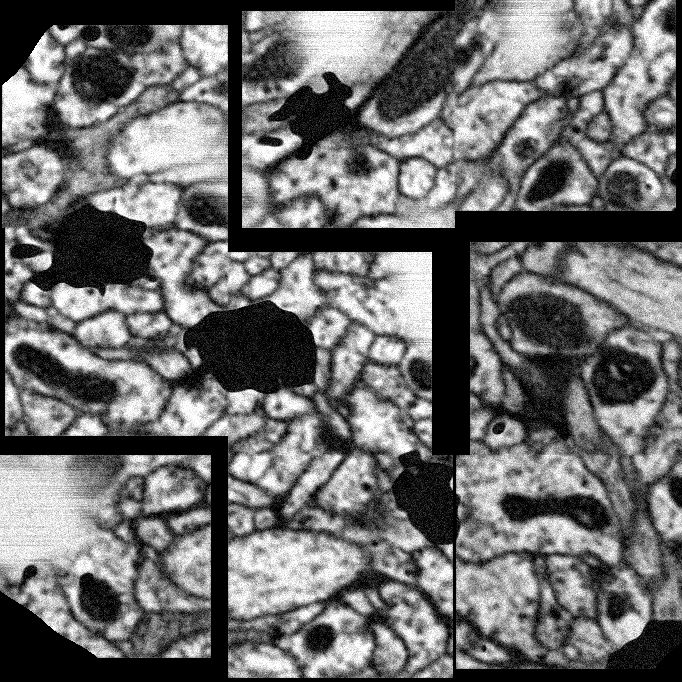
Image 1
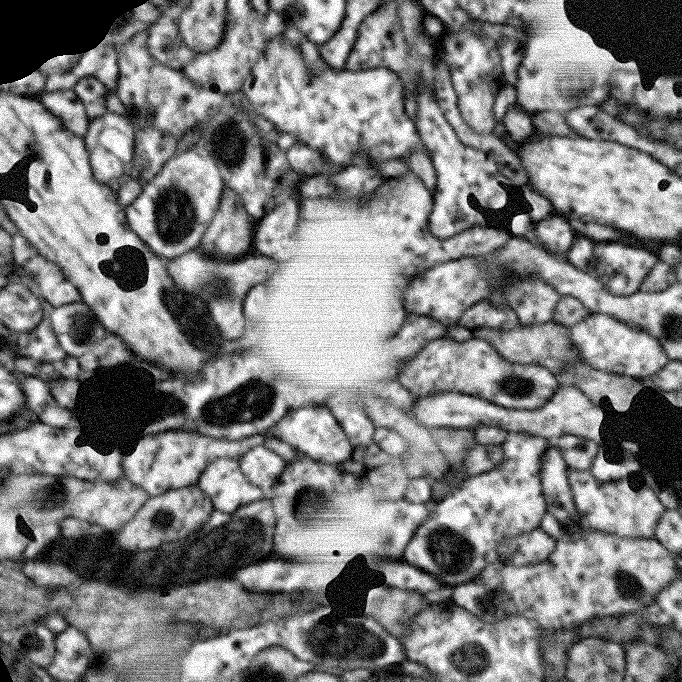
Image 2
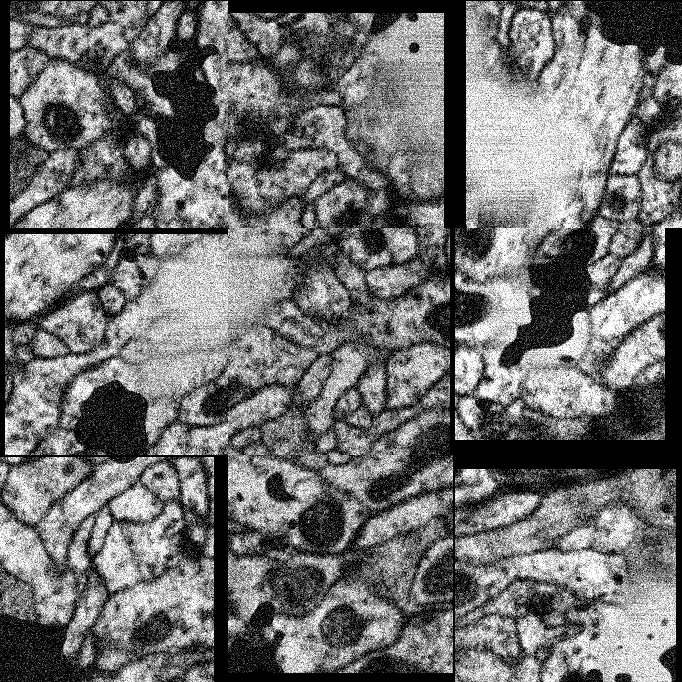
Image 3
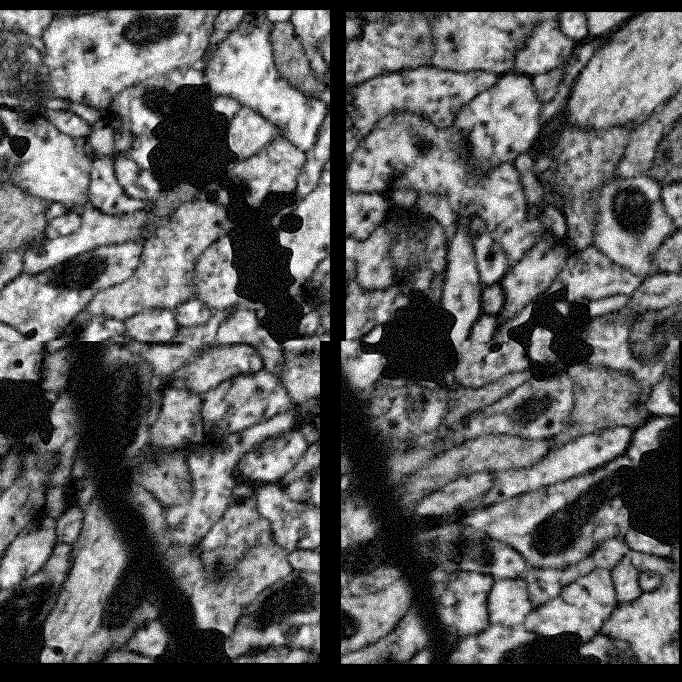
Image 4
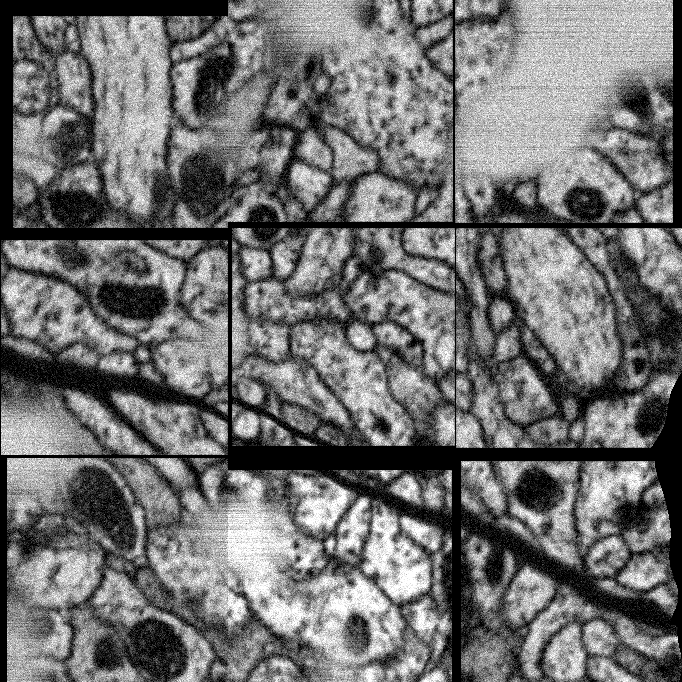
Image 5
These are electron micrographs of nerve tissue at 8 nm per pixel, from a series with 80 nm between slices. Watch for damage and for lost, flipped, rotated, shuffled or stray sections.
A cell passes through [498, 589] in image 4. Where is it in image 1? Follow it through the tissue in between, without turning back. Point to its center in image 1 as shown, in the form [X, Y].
[417, 177]

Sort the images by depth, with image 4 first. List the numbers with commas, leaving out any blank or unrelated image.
4, 3, 2, 5, 1

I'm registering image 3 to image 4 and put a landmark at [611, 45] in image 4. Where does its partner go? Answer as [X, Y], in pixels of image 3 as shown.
[76, 280]

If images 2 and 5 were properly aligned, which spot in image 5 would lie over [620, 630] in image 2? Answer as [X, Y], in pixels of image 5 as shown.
[319, 677]

